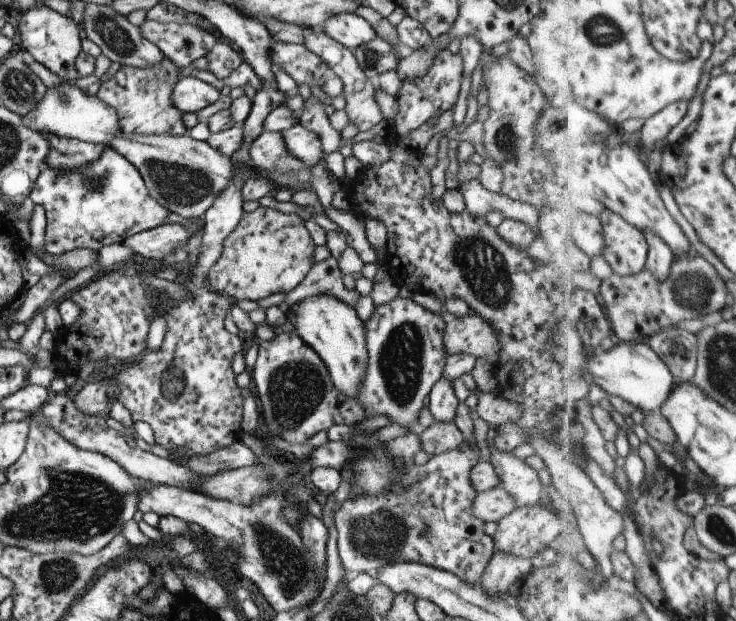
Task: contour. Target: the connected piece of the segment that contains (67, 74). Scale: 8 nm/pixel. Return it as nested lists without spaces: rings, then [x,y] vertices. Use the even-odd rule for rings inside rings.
[[[44,4],[22,12],[14,22],[20,29],[20,40],[24,48],[38,63],[62,79],[76,79],[75,61],[82,52],[79,26],[71,17],[62,16]]]

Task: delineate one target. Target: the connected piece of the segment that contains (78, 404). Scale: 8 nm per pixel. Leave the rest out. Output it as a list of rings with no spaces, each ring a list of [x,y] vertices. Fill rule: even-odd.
[[[109,381],[87,383],[73,398],[74,407],[82,415],[107,415],[113,399],[108,397]]]

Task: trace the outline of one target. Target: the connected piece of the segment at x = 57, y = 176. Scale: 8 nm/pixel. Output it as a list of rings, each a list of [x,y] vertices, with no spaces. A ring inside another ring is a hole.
[[[108,147],[93,164],[85,165],[76,171],[56,172],[50,168],[43,168],[33,185],[30,198],[35,205],[44,208],[47,219],[45,252],[50,255],[61,255],[78,248],[88,248],[98,254],[104,246],[123,244],[124,240],[137,233],[163,225],[166,216],[170,214],[149,196],[145,182],[142,181],[137,169],[112,147]]]

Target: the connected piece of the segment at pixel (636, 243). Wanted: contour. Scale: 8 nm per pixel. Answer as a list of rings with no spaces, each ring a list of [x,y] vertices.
[[[598,207],[598,212],[605,228],[605,260],[615,274],[638,275],[646,270],[651,251],[646,232],[610,208]]]

